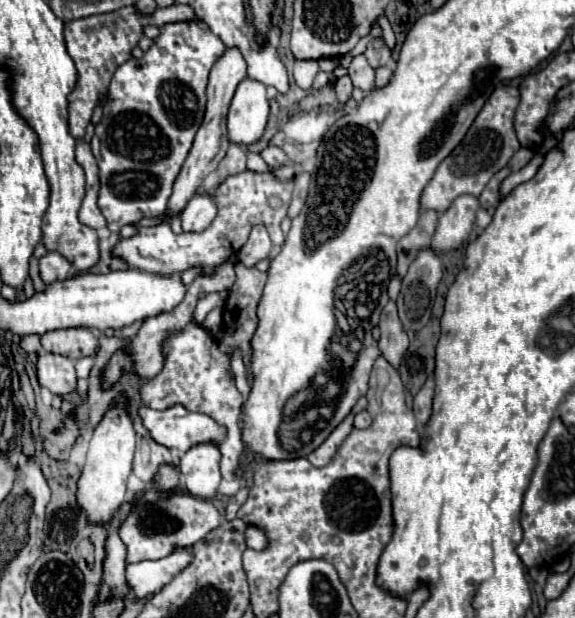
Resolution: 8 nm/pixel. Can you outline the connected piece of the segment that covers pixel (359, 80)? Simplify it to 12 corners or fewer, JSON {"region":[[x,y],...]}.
{"region":[[365,55],[353,57],[349,77],[365,93],[375,89],[375,69]]}

